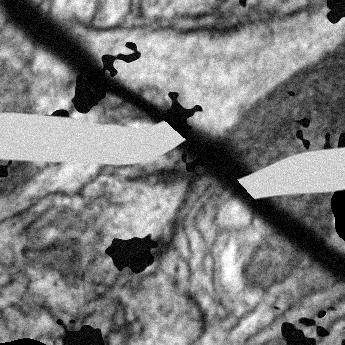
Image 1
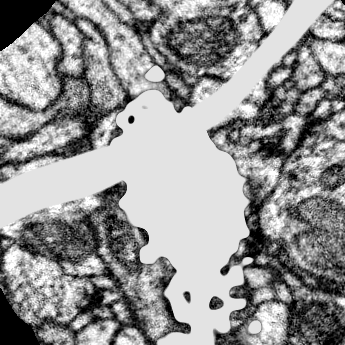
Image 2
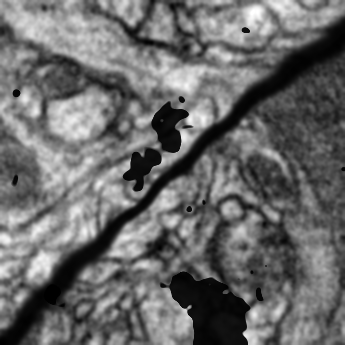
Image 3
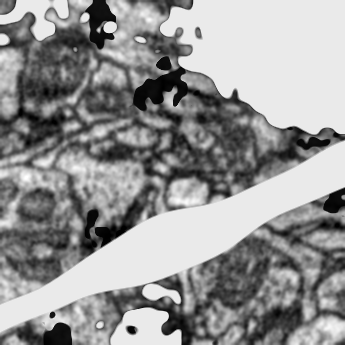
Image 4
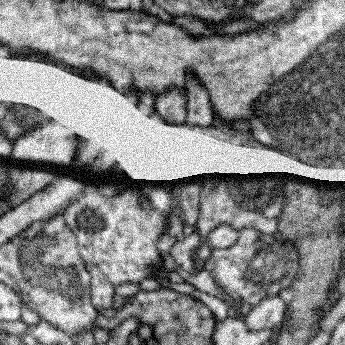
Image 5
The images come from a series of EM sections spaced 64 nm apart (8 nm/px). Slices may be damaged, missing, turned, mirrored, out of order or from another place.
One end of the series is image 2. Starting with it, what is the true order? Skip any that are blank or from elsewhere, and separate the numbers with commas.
2, 4, 1, 5, 3

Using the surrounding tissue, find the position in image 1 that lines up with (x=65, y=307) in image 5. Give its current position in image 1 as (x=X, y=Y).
(x=57, y=279)

